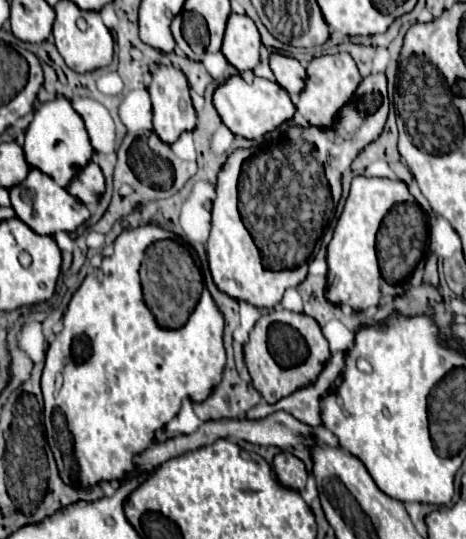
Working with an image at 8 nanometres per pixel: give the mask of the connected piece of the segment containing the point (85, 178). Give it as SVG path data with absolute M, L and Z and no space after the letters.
M88 162L80 172L72 178L72 182L66 188L74 198L82 200L84 204L98 202L98 198L104 192L104 176L98 164Z

